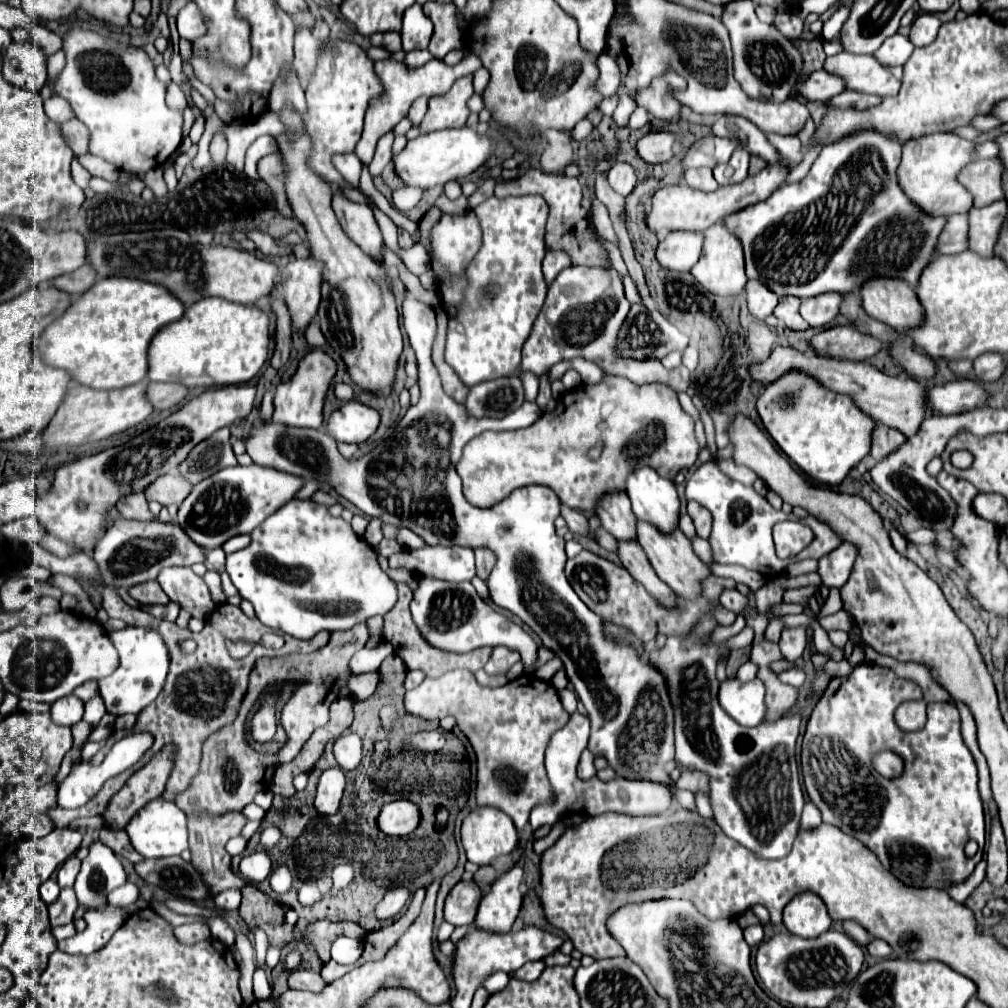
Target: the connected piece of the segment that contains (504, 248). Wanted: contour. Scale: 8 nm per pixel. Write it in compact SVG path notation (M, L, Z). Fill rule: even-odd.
M535 194L507 198L491 196L475 208L475 214L479 216L483 228L483 246L467 266L467 290L471 292L467 292L463 304L457 306L457 314L449 318L445 346L447 364L459 374L459 378L467 386L475 386L479 382L495 380L517 372L521 362L521 346L529 338L531 326L541 312L547 294L547 284L541 272L541 262L545 256L545 222L549 216L547 202Z

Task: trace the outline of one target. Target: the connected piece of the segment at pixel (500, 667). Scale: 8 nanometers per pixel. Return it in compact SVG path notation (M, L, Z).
M495 646L491 658L489 658L487 666L485 666L485 672L487 672L487 674L507 674L507 670L509 670L515 662L521 662L519 652L509 650L507 646Z

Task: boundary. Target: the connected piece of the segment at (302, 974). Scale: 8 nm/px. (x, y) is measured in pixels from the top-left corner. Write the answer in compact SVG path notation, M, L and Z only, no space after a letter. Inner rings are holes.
M295 970L289 976L289 988L293 990L309 990L309 992L321 992L325 988L325 980L321 974L307 972L307 970Z

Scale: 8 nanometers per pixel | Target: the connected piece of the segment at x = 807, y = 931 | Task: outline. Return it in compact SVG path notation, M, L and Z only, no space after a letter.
M801 892L797 894L783 910L783 924L785 928L803 938L815 938L829 930L831 918L823 900L815 892Z

